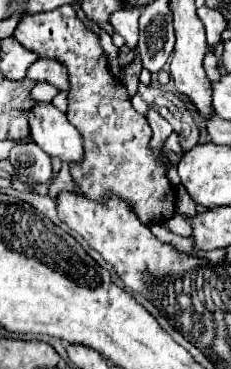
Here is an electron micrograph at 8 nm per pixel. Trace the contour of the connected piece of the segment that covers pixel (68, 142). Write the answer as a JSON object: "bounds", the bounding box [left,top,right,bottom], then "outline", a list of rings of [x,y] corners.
{"bounds":[29,103,83,163],"outline":[[[37,103],[29,111],[31,139],[51,157],[65,163],[81,163],[83,159],[83,139],[79,131],[67,121],[51,103]]]}

